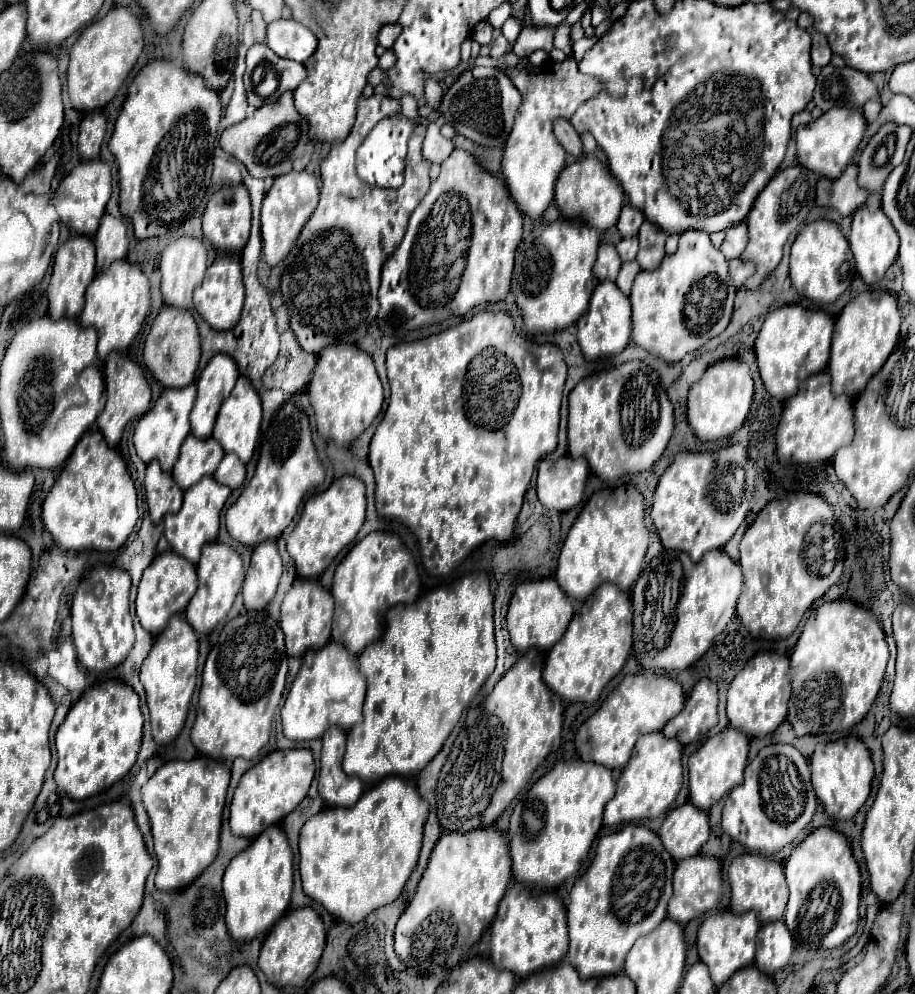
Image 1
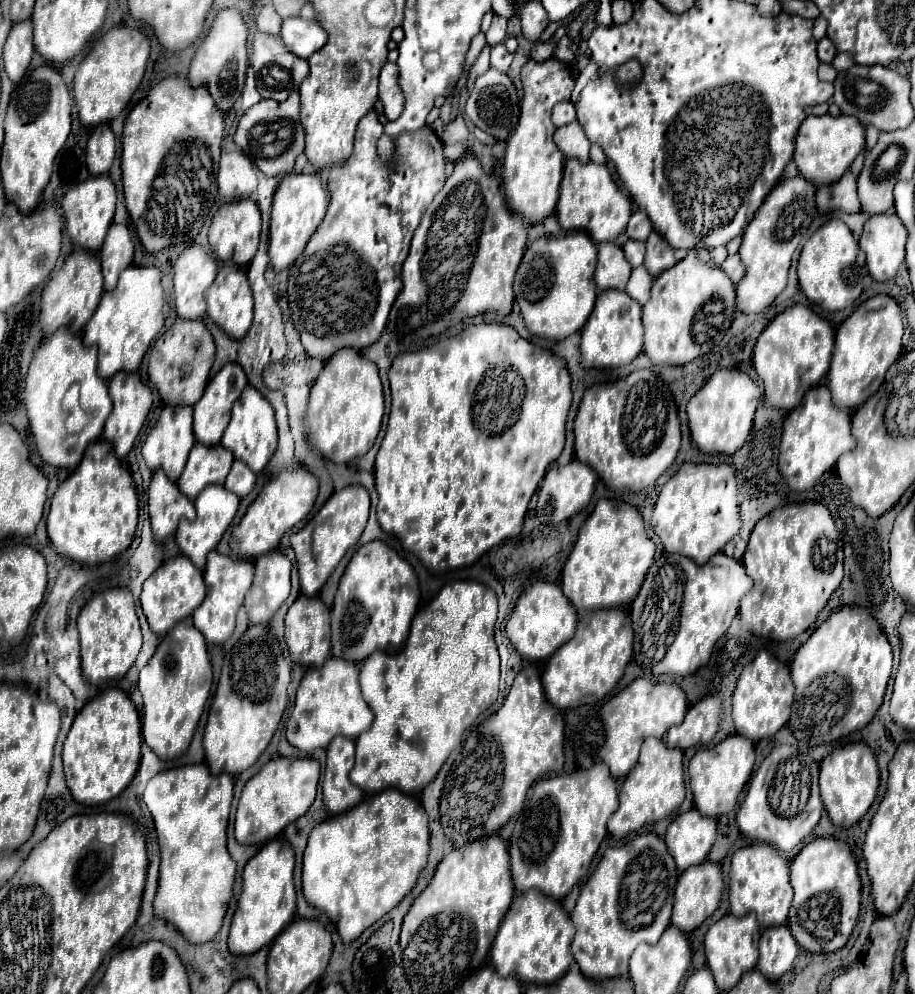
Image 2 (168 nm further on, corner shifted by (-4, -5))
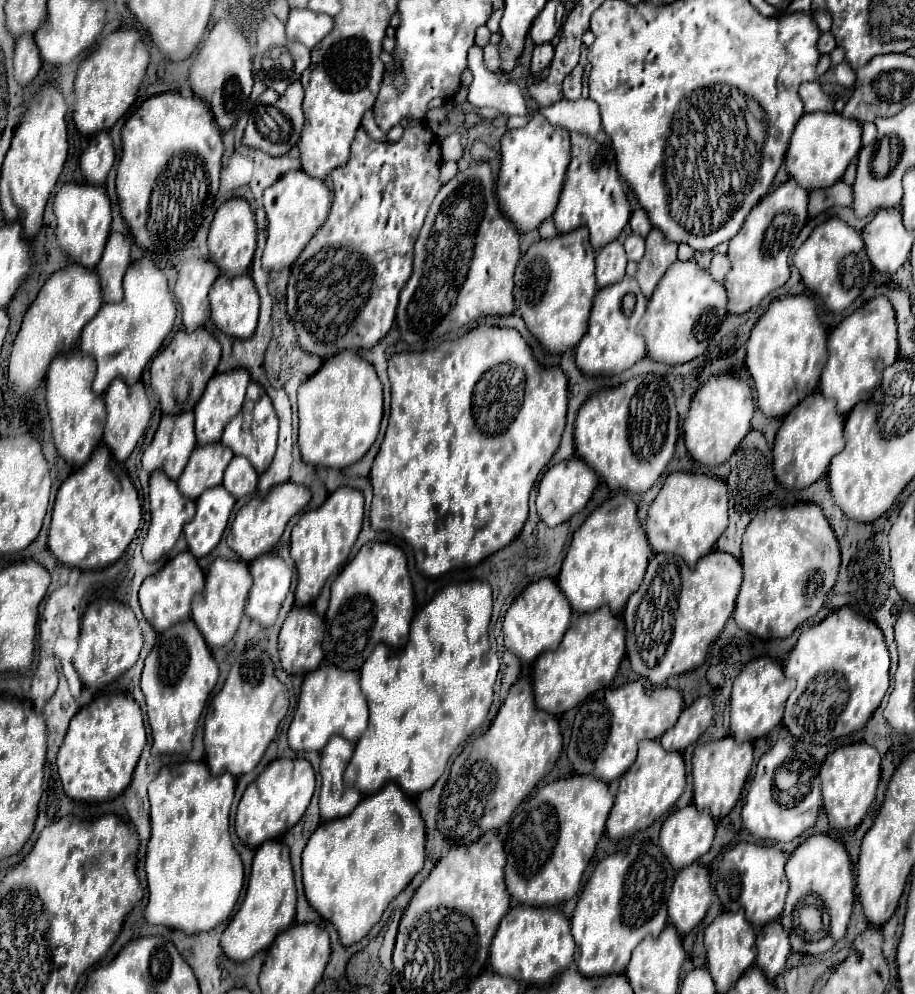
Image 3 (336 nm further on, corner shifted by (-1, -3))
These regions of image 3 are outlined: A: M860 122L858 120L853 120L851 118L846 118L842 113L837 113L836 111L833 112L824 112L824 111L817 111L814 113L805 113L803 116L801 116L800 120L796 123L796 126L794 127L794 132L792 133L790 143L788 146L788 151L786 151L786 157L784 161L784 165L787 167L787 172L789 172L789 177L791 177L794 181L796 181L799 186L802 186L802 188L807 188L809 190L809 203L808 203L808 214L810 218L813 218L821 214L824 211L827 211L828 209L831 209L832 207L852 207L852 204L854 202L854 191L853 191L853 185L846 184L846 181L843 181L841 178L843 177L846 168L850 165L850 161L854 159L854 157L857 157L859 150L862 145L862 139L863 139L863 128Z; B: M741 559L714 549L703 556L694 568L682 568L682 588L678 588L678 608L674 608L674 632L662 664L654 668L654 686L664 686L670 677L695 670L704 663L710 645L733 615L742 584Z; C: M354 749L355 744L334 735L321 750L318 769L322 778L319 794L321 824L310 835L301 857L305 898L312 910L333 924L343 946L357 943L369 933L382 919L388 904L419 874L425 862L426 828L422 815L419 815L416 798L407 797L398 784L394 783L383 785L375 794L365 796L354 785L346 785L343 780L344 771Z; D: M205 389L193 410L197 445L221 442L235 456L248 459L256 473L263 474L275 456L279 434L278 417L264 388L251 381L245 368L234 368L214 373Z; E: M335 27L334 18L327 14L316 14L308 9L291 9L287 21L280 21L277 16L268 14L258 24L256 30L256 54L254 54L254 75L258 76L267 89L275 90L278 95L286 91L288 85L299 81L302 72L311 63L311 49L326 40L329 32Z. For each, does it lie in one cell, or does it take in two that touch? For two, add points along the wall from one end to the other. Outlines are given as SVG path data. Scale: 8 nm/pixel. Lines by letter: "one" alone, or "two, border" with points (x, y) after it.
A: two, border (840, 178), (826, 187), (815, 188), (809, 191)
B: one
C: two, border (364, 796), (347, 815), (321, 821)
D: two, border (250, 380), (247, 383), (240, 410), (224, 426), (220, 441)
E: two, border (284, 22), (285, 35), (290, 40), (297, 41), (310, 49)

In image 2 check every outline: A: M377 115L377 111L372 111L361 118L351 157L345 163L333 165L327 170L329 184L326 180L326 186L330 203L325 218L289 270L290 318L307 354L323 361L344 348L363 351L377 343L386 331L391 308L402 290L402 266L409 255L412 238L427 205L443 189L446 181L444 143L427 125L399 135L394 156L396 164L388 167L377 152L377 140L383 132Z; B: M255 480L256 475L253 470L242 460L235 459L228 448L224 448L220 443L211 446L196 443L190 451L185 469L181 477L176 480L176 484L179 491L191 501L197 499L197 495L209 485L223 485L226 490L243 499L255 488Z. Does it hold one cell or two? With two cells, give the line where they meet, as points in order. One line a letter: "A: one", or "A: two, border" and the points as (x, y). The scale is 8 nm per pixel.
A: one
B: two, border (235, 459), (228, 472), (223, 484)

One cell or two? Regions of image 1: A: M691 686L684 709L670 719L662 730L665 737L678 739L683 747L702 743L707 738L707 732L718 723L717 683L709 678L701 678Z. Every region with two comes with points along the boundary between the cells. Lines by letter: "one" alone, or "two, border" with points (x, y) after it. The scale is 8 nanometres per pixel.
A: one

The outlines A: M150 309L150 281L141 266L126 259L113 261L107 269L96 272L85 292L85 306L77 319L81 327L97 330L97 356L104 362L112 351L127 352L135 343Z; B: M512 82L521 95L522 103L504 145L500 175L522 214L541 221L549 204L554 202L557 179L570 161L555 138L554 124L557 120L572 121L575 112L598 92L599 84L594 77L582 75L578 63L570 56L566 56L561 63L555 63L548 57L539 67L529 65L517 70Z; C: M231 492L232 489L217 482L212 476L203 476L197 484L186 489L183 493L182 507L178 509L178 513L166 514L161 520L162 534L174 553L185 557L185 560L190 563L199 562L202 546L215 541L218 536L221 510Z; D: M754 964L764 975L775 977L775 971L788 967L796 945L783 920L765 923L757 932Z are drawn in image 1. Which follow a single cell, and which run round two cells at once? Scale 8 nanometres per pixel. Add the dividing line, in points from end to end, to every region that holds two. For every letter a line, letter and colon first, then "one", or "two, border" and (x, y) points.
A: one
B: one
C: one
D: one

